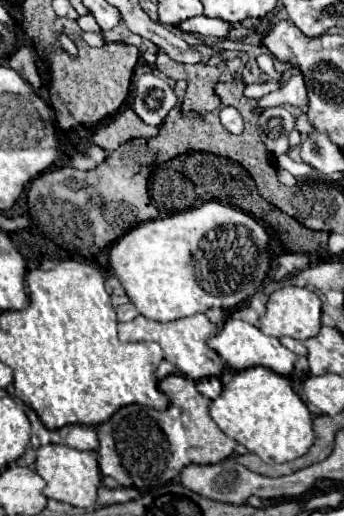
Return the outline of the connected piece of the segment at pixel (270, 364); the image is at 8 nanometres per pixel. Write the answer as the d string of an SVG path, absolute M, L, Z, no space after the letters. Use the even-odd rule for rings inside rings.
M232 314L224 323L224 327L220 329L220 333L214 335L212 339L208 339L208 345L236 371L256 367L256 365L272 369L278 375L290 375L294 371L296 355L292 351L288 351L276 337L264 335L258 327L254 327L254 325L240 319L232 319Z

